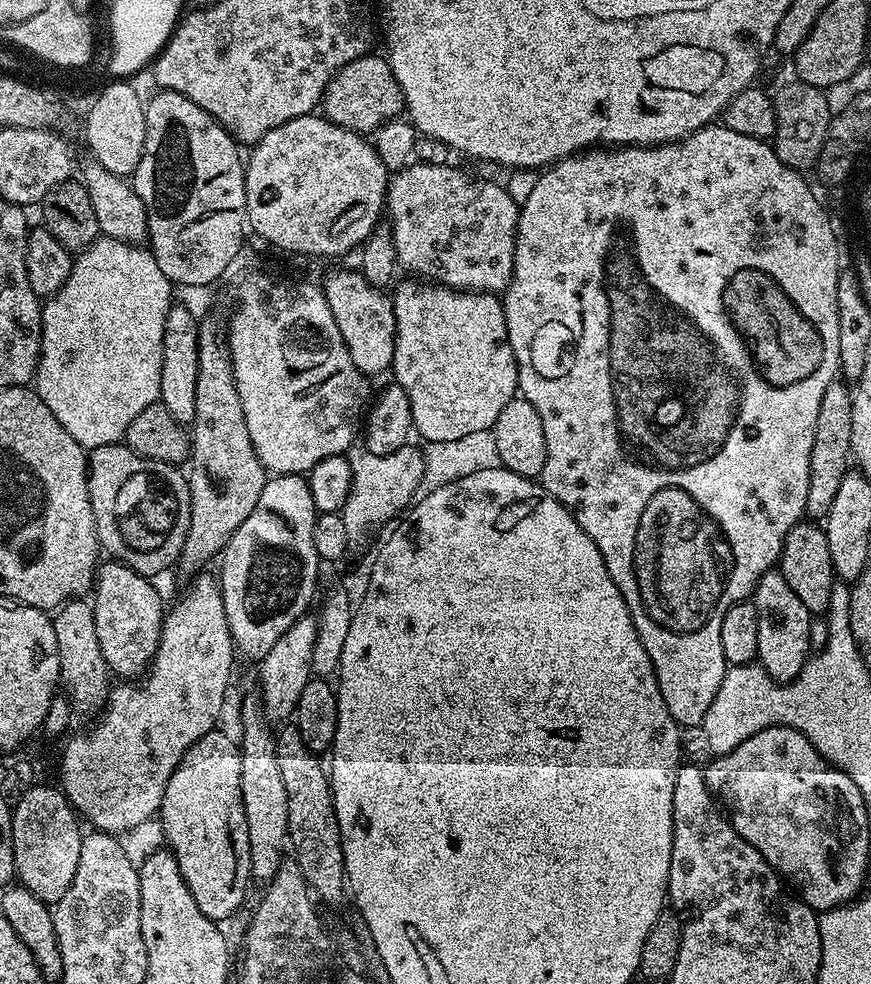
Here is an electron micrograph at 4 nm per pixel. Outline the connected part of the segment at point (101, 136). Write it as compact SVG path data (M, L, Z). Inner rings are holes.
M110 82L96 96L96 101L92 104L92 109L88 112L88 121L84 124L84 136L88 139L88 148L91 159L97 160L110 174L118 174L121 178L131 177L135 172L138 162L142 158L142 150L146 142L146 114L144 113L146 104L128 82Z

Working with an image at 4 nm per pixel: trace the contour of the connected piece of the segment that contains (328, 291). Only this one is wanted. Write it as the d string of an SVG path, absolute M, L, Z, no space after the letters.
M348 268L330 273L328 281L322 284L322 291L330 306L330 314L334 314L334 322L338 322L338 330L342 330L342 342L346 342L354 366L369 378L375 378L379 372L387 373L392 367L396 337L389 293L383 287L372 285L360 270L351 272Z

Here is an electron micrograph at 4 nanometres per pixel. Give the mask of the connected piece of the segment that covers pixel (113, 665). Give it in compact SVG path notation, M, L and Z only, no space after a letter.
M108 558L105 561L96 569L94 591L90 596L94 630L98 630L98 646L102 646L102 658L113 677L140 678L149 671L160 645L166 603L149 577L139 576L119 560Z

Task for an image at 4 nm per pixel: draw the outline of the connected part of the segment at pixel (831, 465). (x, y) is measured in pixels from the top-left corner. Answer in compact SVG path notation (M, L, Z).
M834 379L822 394L822 402L818 405L818 426L814 426L814 446L810 450L810 484L806 490L806 512L809 517L827 517L834 502L834 494L838 494L838 485L850 470L851 417L852 388L843 379Z

